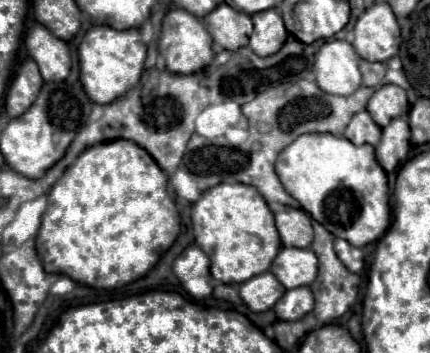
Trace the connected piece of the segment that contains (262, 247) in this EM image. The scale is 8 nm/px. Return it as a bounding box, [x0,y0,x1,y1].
[192,184,282,284]

